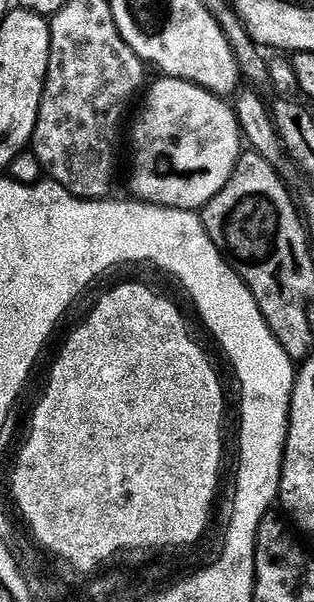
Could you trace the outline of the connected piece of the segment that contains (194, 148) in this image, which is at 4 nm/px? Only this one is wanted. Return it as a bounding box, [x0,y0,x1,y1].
[128,77,244,212]

